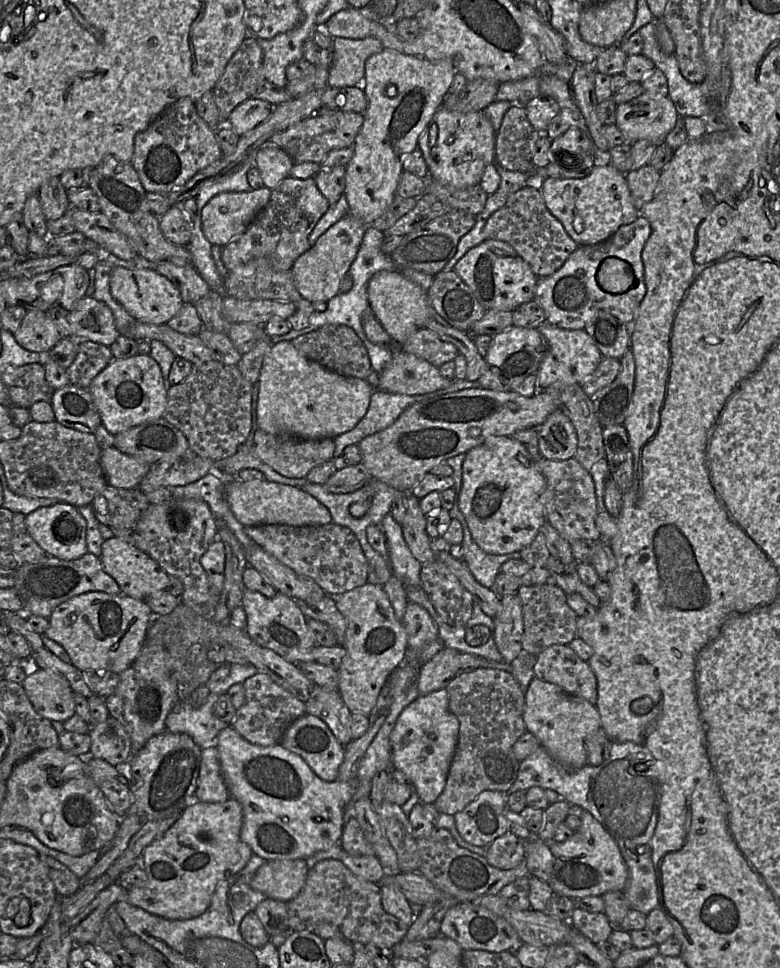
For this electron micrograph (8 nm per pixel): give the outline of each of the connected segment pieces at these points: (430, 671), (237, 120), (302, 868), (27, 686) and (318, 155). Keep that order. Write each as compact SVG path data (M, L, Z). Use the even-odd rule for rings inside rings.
M444 647L421 667L418 681L419 696L446 689L448 683L464 671L460 670L460 652Z
M251 97L230 113L226 124L240 137L264 122L272 110L268 102Z
M306 859L268 861L256 870L250 886L267 898L288 903L303 888L308 872Z
M36 666L24 669L27 677L22 685L39 715L63 723L76 713L74 691L63 675Z
M346 111L317 112L287 129L275 133L269 140L291 158L294 164L321 163L332 150L352 147L364 122L363 114Z

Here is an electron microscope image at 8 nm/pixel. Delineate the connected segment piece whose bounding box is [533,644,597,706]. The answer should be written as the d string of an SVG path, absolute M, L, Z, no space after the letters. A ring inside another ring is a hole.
M569 645L549 646L537 655L535 677L560 686L568 694L582 697L596 706L597 679L588 662L580 659Z

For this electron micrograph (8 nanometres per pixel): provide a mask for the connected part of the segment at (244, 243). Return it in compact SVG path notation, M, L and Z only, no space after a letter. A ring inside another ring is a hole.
M286 177L271 190L268 203L245 232L222 247L221 258L225 268L230 271L251 259L266 257L270 259L274 269L291 270L295 260L310 248L309 236L329 206L313 177L307 179Z

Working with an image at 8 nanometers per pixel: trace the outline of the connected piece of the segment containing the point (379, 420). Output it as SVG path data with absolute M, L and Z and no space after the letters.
M454 379L448 387L423 395L394 394L375 389L365 416L352 430L334 438L335 458L340 456L347 446L359 444L365 437L392 425L407 408L416 403L438 395L480 387L479 381Z

